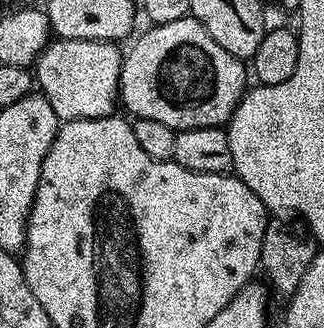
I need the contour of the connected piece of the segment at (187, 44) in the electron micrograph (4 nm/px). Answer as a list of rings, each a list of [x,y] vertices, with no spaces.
[[[185,17],[147,29],[131,40],[132,48],[124,55],[119,102],[123,106],[125,103],[135,118],[162,121],[174,132],[224,127],[244,96],[244,82],[250,79],[245,64],[226,53],[194,18]]]

